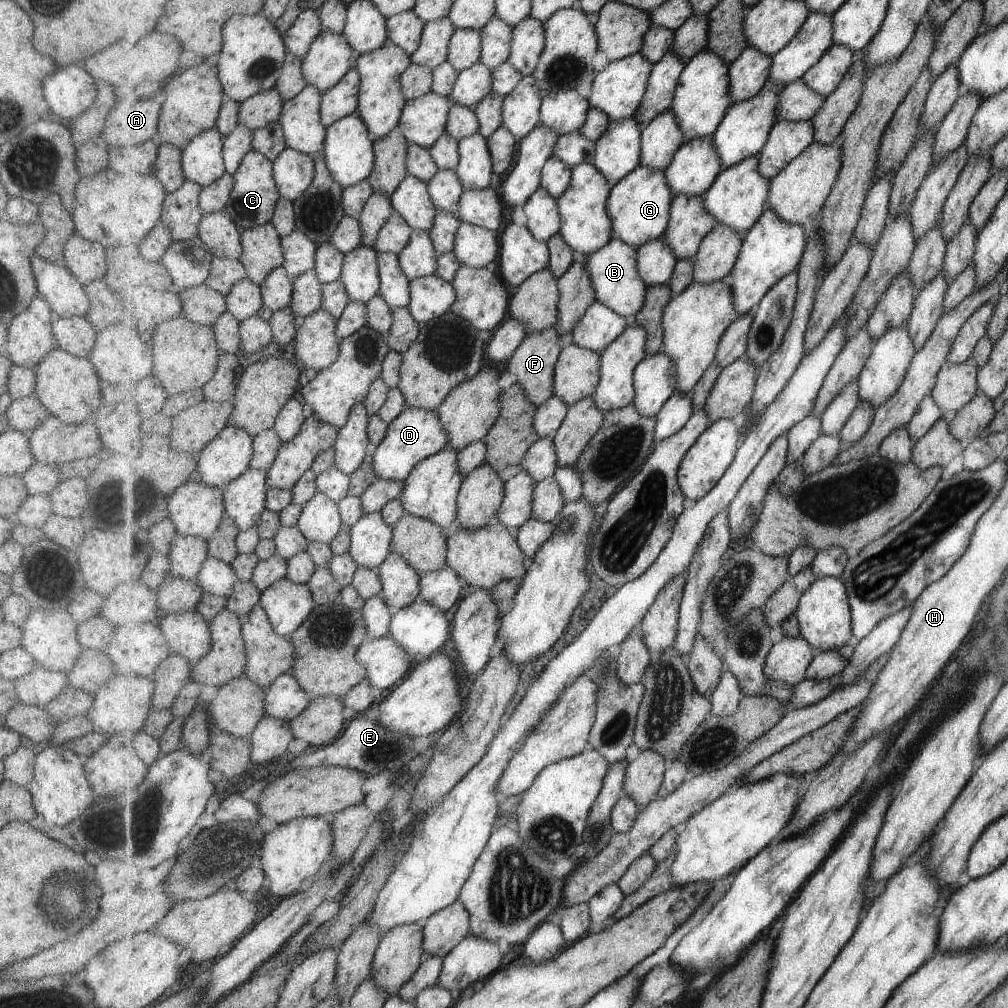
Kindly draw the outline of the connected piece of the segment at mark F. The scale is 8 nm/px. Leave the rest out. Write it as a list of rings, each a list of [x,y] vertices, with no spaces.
[[[557,326],[544,331],[532,332],[519,346],[517,352],[508,360],[508,372],[514,374],[531,402],[538,407],[544,405],[556,394],[556,366],[561,354],[561,332]]]

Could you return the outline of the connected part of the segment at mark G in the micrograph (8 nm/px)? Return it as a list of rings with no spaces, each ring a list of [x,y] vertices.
[[[639,165],[627,177],[613,186],[608,198],[608,211],[613,219],[614,238],[619,237],[628,245],[639,248],[646,242],[653,241],[666,234],[672,213],[672,202],[675,194],[666,175],[666,169],[652,169],[647,165]]]

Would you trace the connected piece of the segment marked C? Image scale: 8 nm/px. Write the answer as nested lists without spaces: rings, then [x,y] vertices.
[[[251,150],[234,174],[234,181],[229,204],[224,210],[237,223],[237,226],[244,230],[271,222],[281,197],[274,177],[274,161],[261,151]]]

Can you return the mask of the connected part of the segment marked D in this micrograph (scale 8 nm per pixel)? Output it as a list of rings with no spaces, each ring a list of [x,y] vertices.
[[[407,407],[389,425],[385,440],[372,451],[374,469],[384,479],[405,481],[417,464],[447,448],[449,441],[437,411]]]

